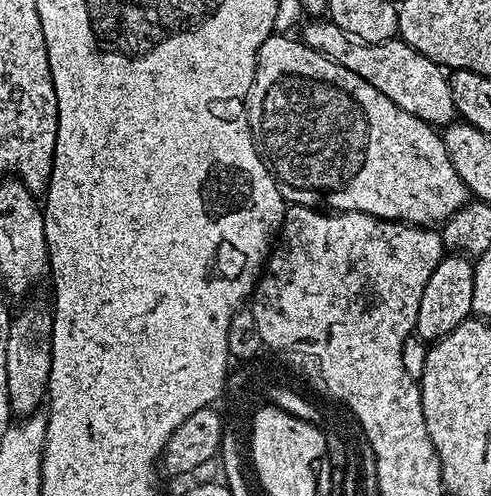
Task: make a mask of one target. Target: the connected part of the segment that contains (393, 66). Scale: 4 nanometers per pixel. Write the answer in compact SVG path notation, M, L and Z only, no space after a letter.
M313 18L308 22L310 24L299 32L307 47L331 58L331 62L339 62L339 66L347 66L347 70L351 70L351 74L359 74L363 82L371 82L379 94L387 94L387 98L391 98L395 106L407 110L407 114L415 114L415 118L434 126L448 126L458 119L448 75L441 65L419 54L419 50L412 48L406 40L394 38L378 44L363 44L335 26L333 20Z

